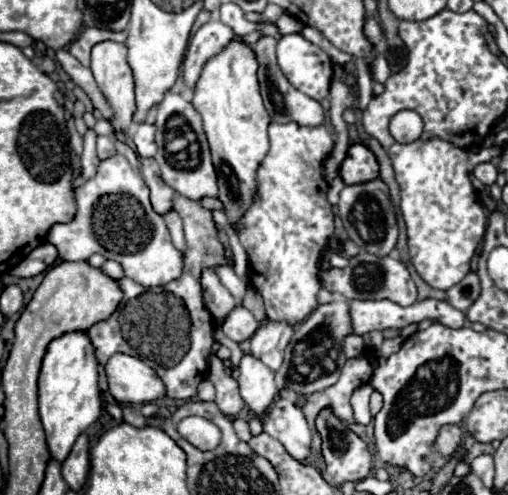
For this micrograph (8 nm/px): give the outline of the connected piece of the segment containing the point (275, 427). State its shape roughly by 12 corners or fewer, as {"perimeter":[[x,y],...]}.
{"perimeter":[[290,399],[268,411],[264,431],[300,463],[324,463],[312,455],[312,431]]}

